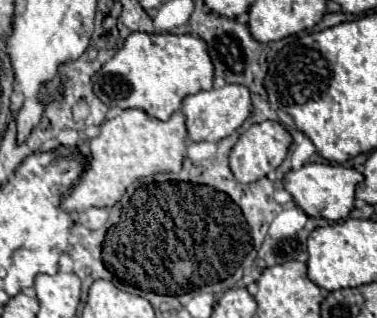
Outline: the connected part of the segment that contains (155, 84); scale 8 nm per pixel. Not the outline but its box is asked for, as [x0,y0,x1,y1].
[92,34,214,120]

